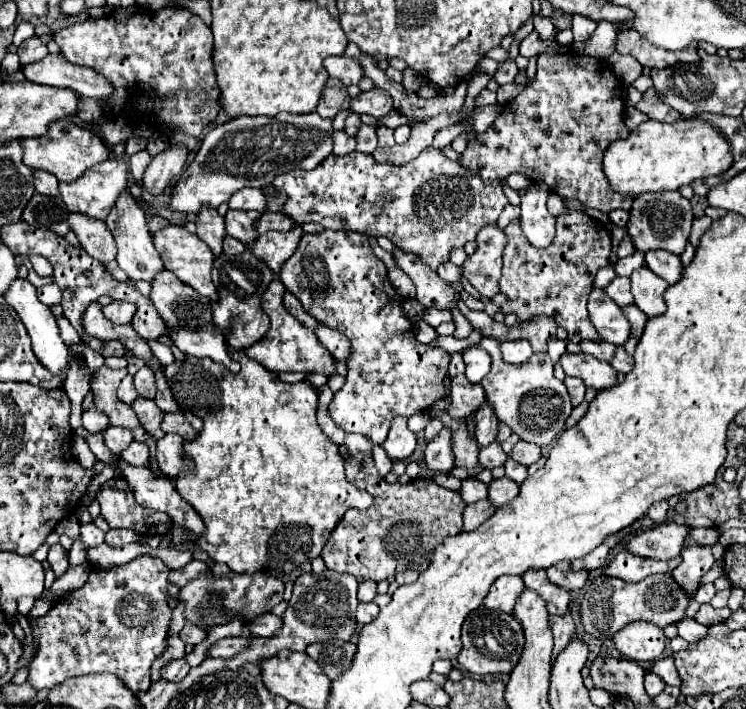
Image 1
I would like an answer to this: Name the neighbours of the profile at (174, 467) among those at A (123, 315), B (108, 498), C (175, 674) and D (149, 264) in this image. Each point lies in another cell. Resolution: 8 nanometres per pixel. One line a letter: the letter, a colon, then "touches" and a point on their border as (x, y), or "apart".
A: apart
B: apart
C: apart
D: apart

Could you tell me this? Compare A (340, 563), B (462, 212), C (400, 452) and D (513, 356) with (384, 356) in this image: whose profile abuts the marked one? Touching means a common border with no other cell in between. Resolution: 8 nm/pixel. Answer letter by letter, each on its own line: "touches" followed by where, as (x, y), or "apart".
A: touches (342, 428)
B: touches (346, 229)
C: touches (390, 425)
D: apart

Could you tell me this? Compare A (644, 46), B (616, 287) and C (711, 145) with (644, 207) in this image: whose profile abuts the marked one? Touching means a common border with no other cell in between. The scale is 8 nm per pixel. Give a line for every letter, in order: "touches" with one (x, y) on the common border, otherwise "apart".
A: apart
B: apart
C: touches (654, 192)

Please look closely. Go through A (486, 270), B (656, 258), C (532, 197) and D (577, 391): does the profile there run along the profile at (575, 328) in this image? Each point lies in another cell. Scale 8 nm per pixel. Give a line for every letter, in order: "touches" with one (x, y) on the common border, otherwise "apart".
A: touches (501, 260)
B: apart
C: touches (528, 239)
D: apart

